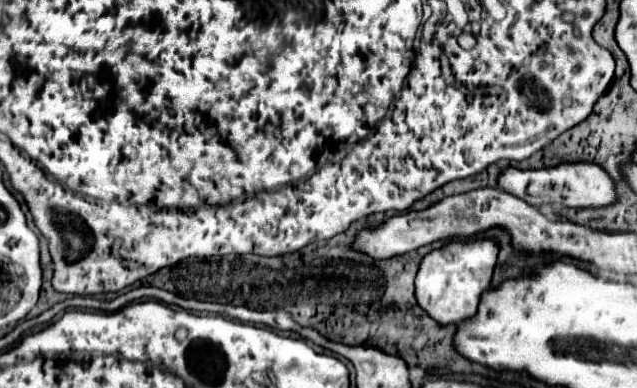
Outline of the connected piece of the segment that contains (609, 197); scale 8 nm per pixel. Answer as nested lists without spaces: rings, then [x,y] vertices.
[[[566,162],[554,168],[542,170],[518,170],[508,168],[500,174],[498,186],[510,194],[522,198],[532,206],[540,204],[564,204],[568,208],[606,208],[618,200],[616,184],[610,174],[594,162]]]

